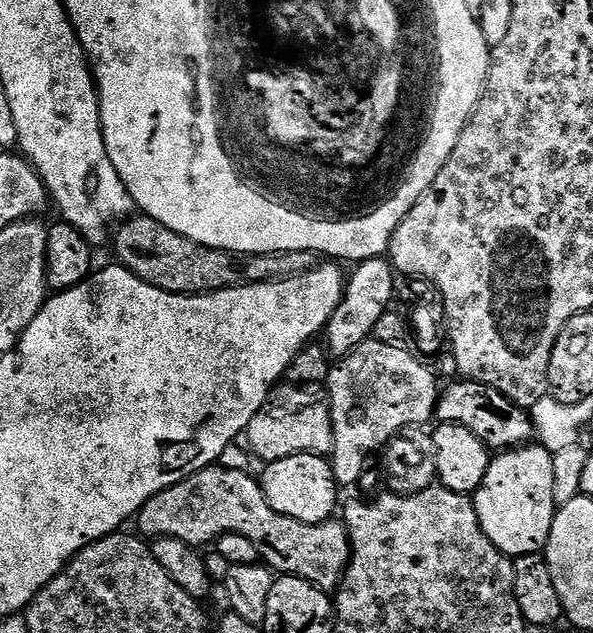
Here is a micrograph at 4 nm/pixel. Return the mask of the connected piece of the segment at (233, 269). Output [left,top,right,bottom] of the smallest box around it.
[115,213,317,295]

